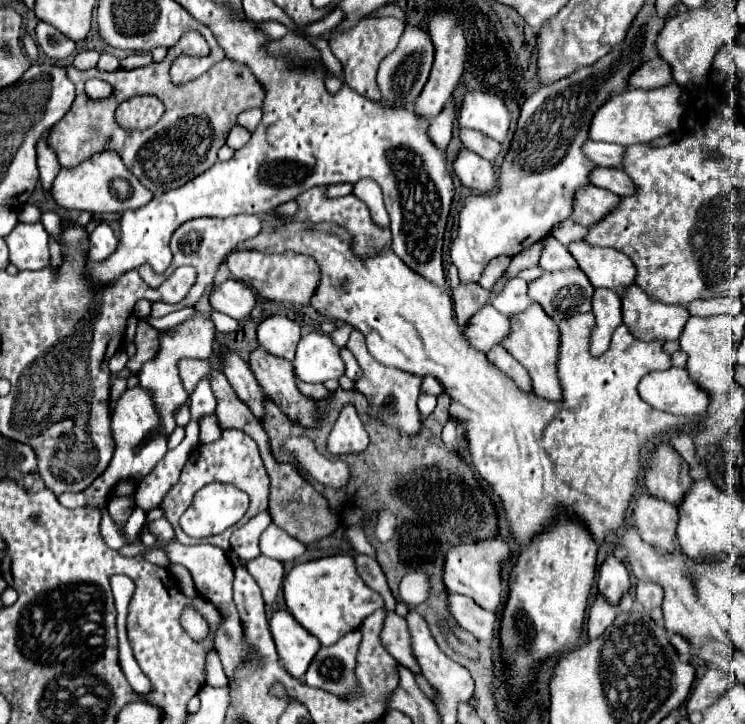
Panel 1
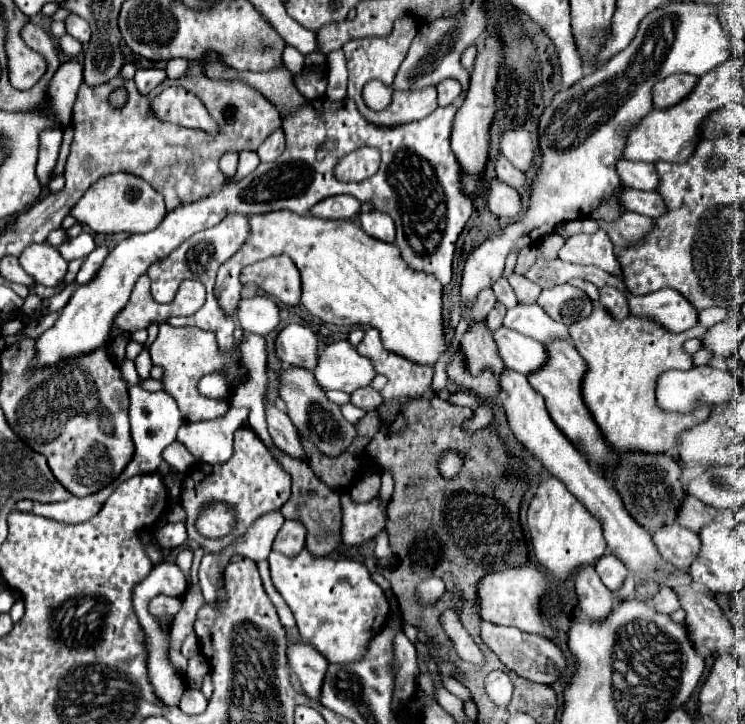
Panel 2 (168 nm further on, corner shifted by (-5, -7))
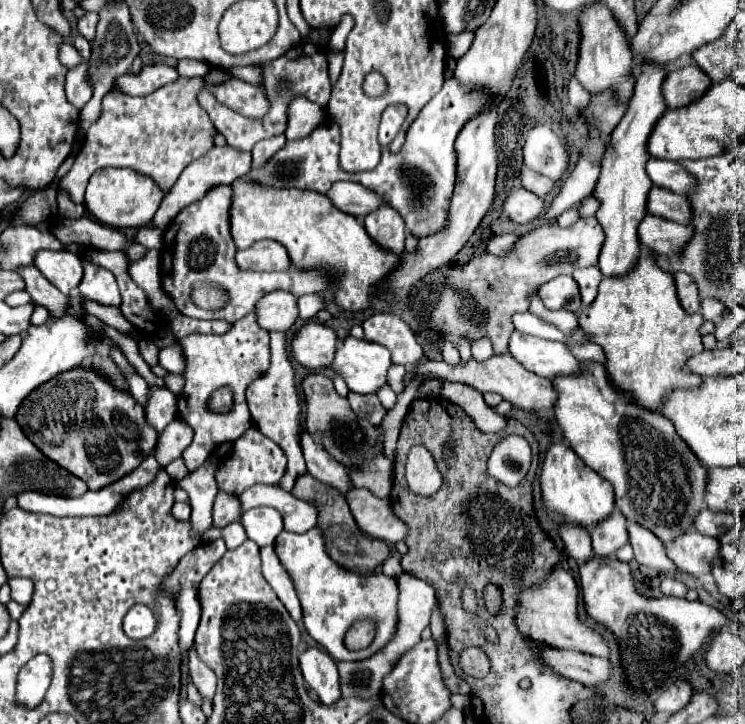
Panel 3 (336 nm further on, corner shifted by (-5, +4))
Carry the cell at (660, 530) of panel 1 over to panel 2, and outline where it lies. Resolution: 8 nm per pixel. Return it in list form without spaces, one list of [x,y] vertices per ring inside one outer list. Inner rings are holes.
[[[678,523],[662,525],[652,533],[652,539],[660,555],[680,569],[688,569],[700,551],[698,535],[694,535],[694,531],[686,531],[686,527]]]

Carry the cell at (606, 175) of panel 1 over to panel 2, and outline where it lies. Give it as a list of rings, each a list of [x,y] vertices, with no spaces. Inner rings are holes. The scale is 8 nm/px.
[[[624,187],[618,195],[618,201],[622,203],[622,207],[636,211],[636,213],[642,213],[642,215],[648,215],[652,219],[666,213],[662,197],[656,191],[638,191],[638,189]]]

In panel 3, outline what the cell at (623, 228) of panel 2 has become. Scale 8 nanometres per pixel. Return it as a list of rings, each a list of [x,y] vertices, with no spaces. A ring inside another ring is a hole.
[[[646,214],[640,222],[638,236],[646,248],[652,248],[654,252],[664,256],[674,256],[674,252],[678,252],[678,248],[686,244],[684,240],[690,240],[690,226]]]

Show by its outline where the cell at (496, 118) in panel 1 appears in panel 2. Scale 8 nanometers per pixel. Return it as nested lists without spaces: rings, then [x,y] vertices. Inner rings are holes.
[[[508,129],[500,135],[500,153],[520,171],[528,171],[536,155],[536,147],[526,129]]]

